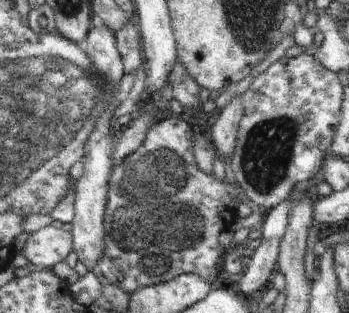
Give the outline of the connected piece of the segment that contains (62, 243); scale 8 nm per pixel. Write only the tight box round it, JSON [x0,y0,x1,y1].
[22,225,74,269]

